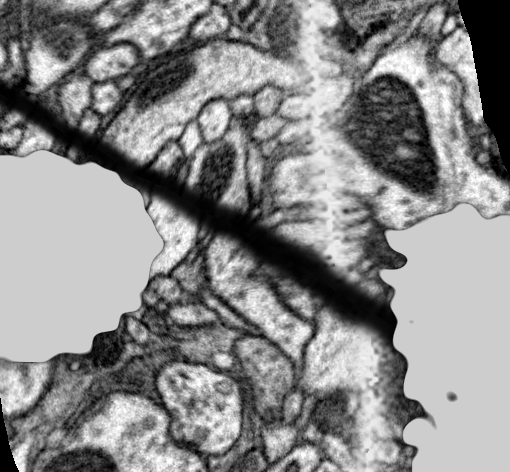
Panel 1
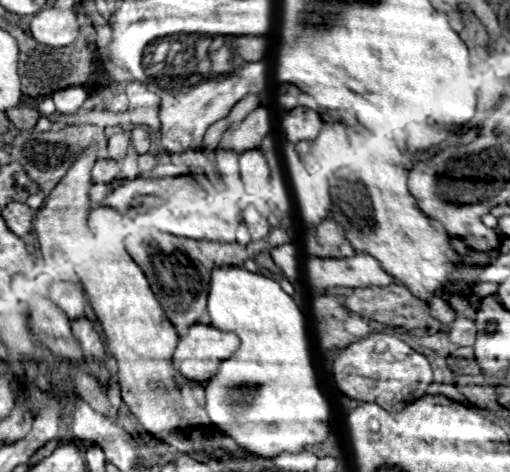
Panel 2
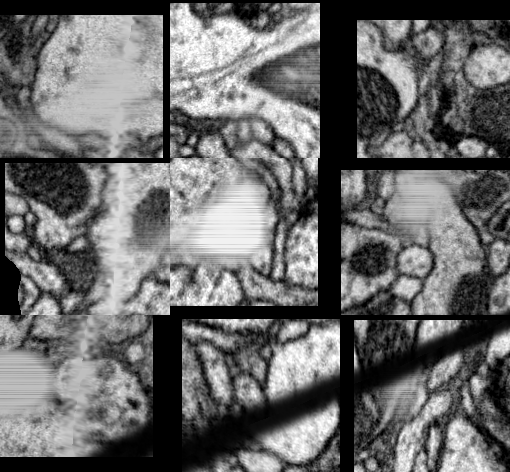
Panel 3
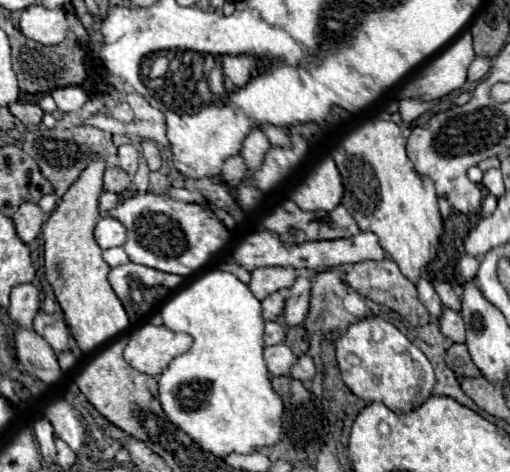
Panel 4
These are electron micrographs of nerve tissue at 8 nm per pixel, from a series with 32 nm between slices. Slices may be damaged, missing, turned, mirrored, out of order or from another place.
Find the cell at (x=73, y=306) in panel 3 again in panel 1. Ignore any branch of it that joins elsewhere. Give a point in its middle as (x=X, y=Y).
(x=313, y=434)

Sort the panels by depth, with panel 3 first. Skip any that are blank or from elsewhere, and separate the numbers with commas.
3, 1, 2, 4

